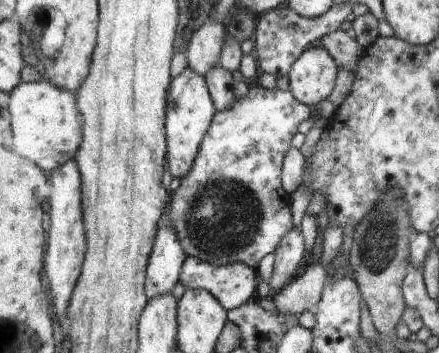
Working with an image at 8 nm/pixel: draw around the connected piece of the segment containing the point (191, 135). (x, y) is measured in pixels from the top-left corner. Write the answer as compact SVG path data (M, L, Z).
M189 66L171 80L167 96L167 168L173 178L185 178L195 166L200 144L216 112L215 102L204 77Z

